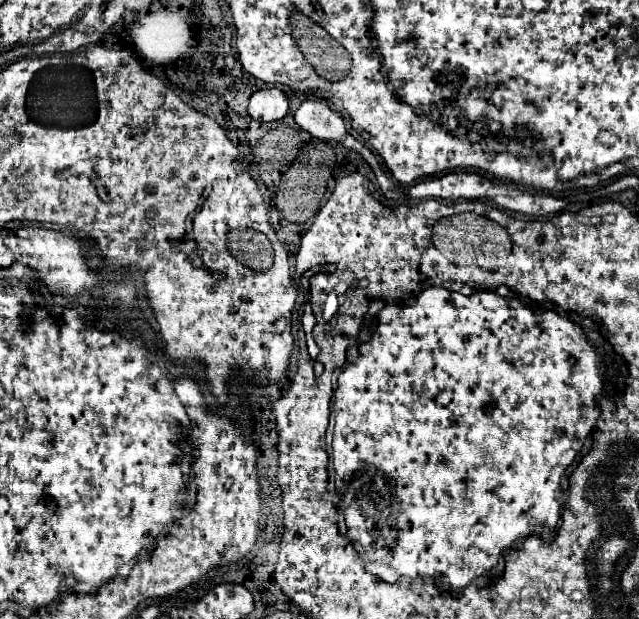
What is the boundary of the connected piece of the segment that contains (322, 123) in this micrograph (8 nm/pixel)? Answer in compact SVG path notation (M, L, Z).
M303 101L299 105L299 109L293 115L295 123L309 131L315 139L323 139L323 141L339 141L349 149L355 149L357 153L361 153L361 157L369 163L369 167L373 169L373 173L377 175L377 181L381 185L381 165L377 161L377 157L365 147L361 145L355 137L349 135L349 131L345 129L345 123L341 119L339 113L331 111L325 103L321 101Z

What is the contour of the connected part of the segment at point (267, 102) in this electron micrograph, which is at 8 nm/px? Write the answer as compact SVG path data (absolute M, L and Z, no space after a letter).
M279 87L259 89L251 95L247 111L255 121L263 121L263 123L279 121L287 115L289 101L287 101L287 95Z

